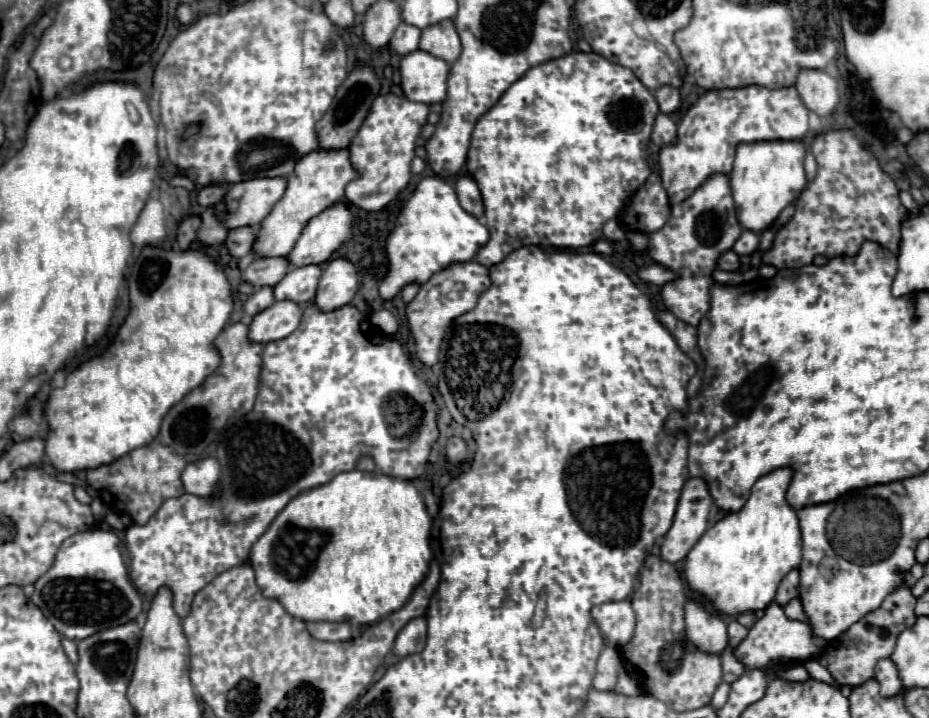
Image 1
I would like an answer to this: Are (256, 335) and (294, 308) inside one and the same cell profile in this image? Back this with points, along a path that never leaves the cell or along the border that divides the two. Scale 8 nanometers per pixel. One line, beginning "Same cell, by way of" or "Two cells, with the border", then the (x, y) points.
Same cell, by way of (267, 314)

